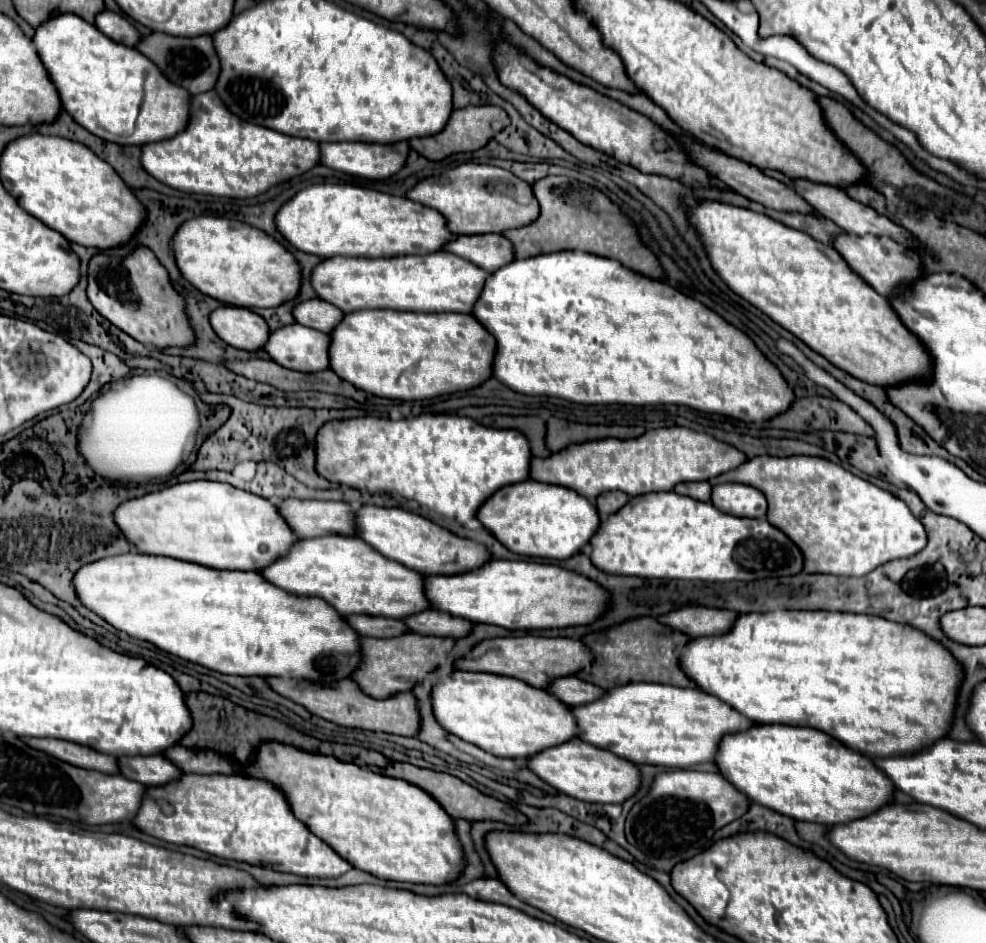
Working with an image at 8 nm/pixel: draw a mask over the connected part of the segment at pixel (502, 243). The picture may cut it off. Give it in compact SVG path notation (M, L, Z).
M480 234L480 236L458 236L446 242L442 250L452 252L486 272L494 272L500 266L512 262L512 244L502 234Z

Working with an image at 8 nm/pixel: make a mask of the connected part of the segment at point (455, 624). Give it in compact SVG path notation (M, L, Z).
M422 610L418 614L410 614L402 618L408 630L416 630L418 634L440 634L450 638L466 636L472 628L472 622L464 622L464 618L452 618L450 614L436 614L436 610Z

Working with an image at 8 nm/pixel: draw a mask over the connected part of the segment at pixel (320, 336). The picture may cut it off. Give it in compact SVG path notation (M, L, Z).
M290 324L274 330L264 344L268 356L284 368L318 372L328 368L328 334Z

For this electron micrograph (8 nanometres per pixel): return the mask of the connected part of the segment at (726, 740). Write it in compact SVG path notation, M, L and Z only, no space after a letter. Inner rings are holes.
M754 724L744 732L724 734L724 738L720 738L718 742L712 762L740 794L748 796L748 800L794 820L828 826L864 818L876 812L876 808L884 806L894 792L888 778L884 778L884 774L880 774L880 770L872 766L870 758L846 748L832 736L814 728L796 728L786 724Z

